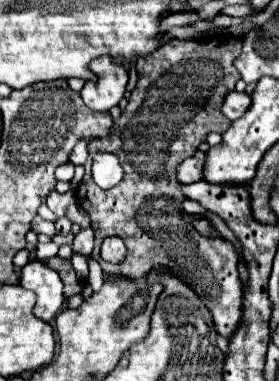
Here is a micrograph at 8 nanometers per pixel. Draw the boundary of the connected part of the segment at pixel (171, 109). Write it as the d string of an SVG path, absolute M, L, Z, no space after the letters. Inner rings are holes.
M217 34L207 40L169 40L159 50L151 52L149 56L141 56L137 60L137 86L129 96L129 104L123 110L123 114L113 122L109 136L105 138L93 138L89 142L89 160L85 162L85 176L77 188L77 200L87 210L91 218L91 228L95 232L95 250L93 258L101 264L103 272L107 274L125 274L133 278L141 278L153 268L165 268L169 274L185 282L189 288L195 290L195 294L203 300L203 304L209 308L215 328L221 336L229 338L239 320L243 310L243 284L239 280L237 262L239 254L233 248L231 242L217 236L203 236L195 230L191 224L201 214L187 214L181 204L185 200L185 194L181 192L181 182L177 180L177 166L193 156L199 150L199 144L207 140L207 134L219 132L223 134L231 122L223 116L221 104L225 100L225 94L233 90L237 80L241 78L237 68L233 66L233 60L241 54L241 38L235 38L231 34ZM97 152L113 152L121 158L125 176L123 182L119 182L115 188L103 190L93 186L91 178L91 156ZM107 236L119 236L127 246L127 256L121 264L105 262L99 256L101 242Z

